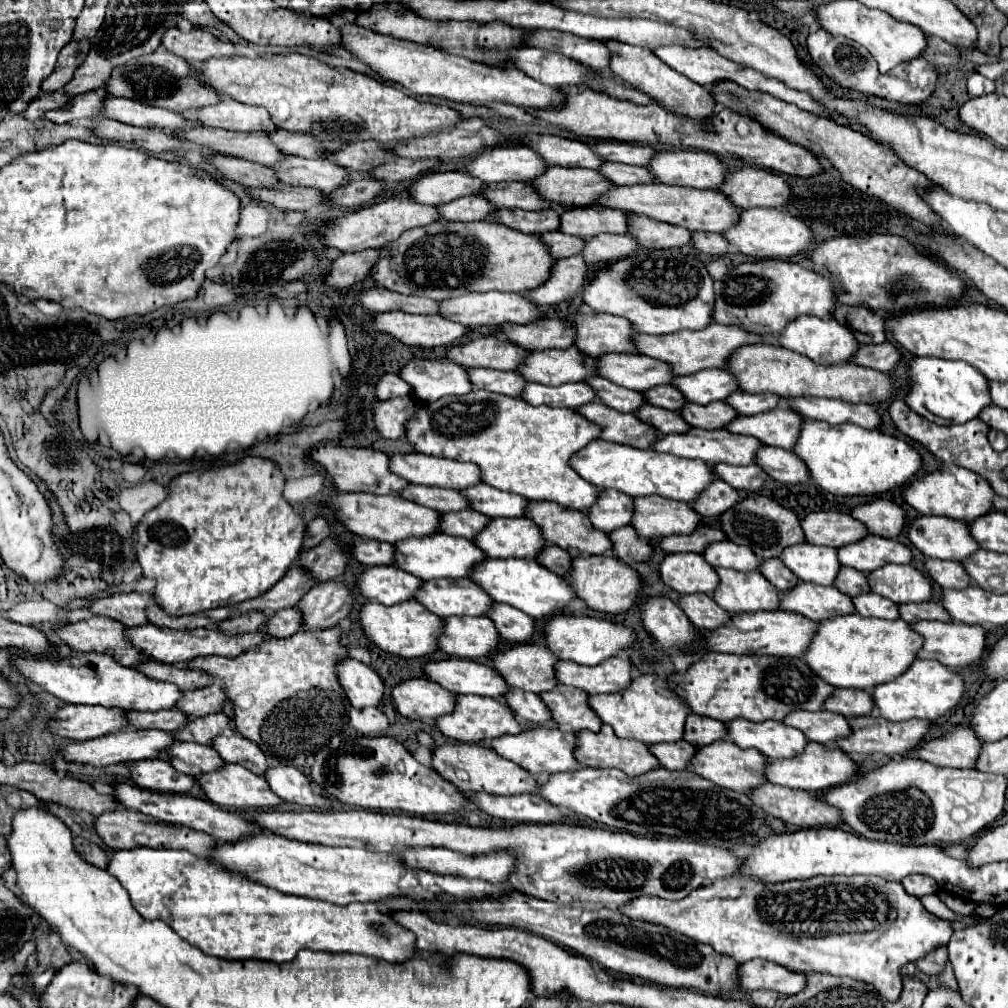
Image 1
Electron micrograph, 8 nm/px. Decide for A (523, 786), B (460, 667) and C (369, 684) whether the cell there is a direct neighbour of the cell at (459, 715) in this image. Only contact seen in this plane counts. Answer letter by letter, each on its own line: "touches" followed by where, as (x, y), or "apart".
A: touches (469, 742)
B: touches (479, 695)
C: apart

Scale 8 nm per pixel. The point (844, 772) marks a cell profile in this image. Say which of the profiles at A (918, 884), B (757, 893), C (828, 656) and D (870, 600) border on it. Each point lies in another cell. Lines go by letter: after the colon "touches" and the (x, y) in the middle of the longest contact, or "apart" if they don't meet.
A: apart
B: apart
C: apart
D: apart

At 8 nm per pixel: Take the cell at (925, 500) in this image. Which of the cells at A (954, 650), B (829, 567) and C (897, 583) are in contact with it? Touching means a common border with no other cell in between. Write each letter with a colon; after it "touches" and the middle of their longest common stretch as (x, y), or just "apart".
A: apart
B: apart
C: apart

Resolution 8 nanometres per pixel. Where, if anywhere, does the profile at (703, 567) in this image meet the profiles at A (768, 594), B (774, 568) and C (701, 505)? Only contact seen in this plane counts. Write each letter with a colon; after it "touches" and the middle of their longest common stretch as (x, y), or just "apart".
A: touches (718, 580)
B: apart
C: apart

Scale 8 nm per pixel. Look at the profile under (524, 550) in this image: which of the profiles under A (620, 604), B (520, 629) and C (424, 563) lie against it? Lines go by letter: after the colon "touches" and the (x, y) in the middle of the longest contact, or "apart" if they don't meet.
A: apart
B: apart
C: touches (479, 547)

